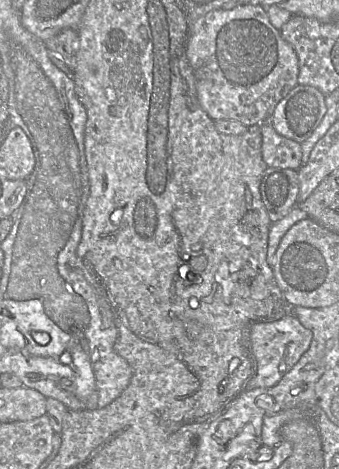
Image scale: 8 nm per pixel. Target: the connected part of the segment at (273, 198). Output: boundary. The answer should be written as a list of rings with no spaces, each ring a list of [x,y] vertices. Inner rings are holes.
[[[267,167],[261,179],[260,194],[270,221],[279,221],[298,204],[297,170]]]

